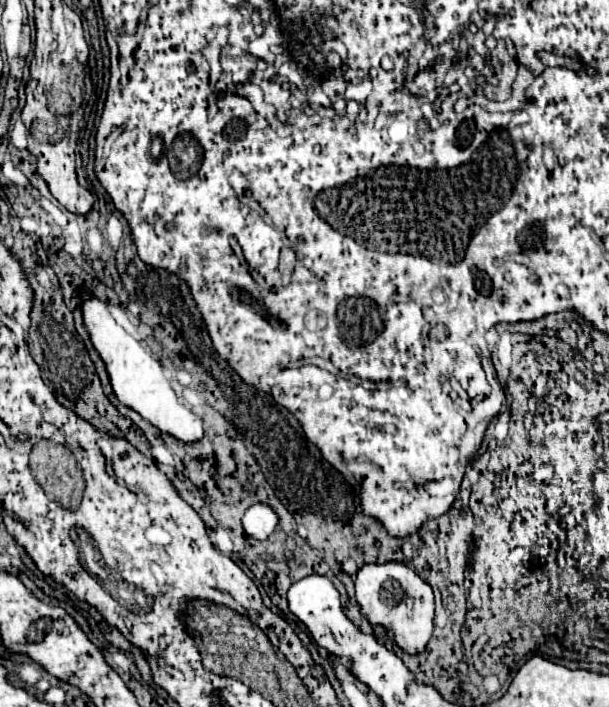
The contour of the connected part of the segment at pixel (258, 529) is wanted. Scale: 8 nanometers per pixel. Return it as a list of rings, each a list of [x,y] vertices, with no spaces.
[[[254,503],[246,509],[242,523],[244,523],[244,531],[250,537],[262,539],[262,531],[274,531],[276,529],[278,515],[268,503]]]

